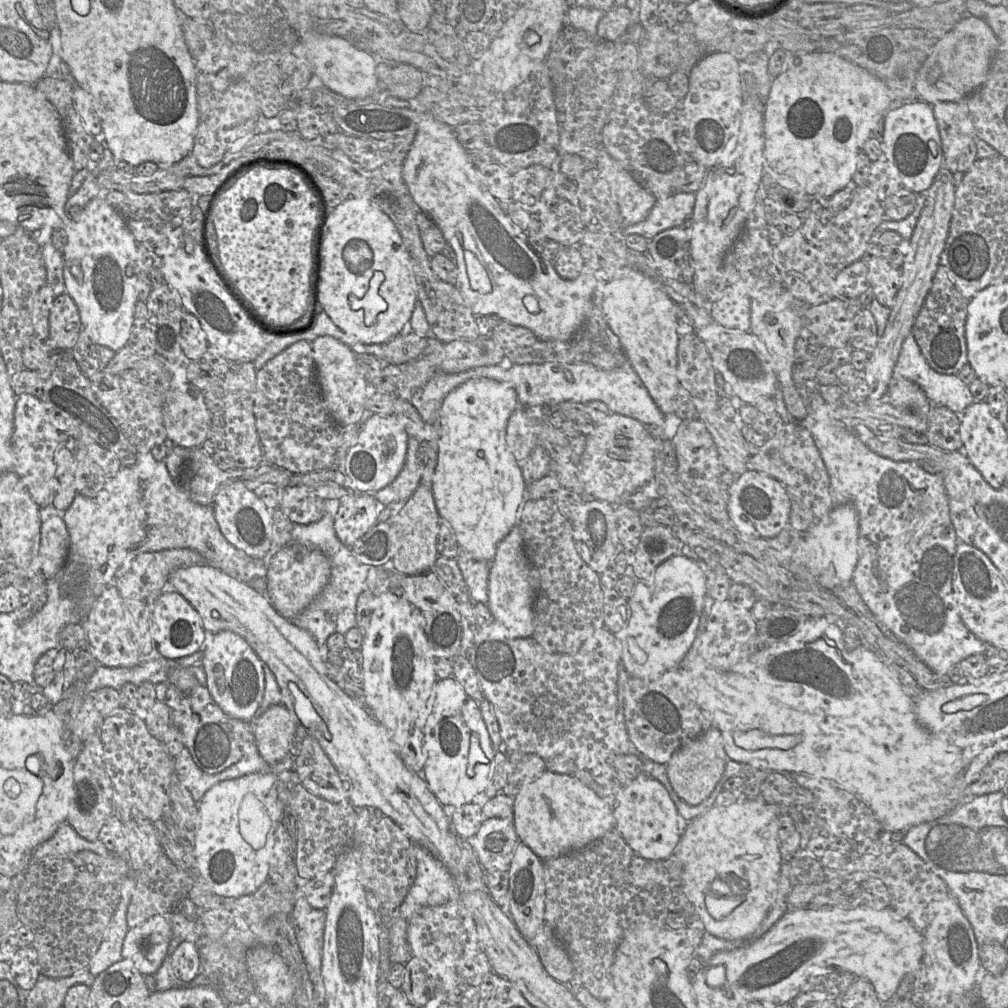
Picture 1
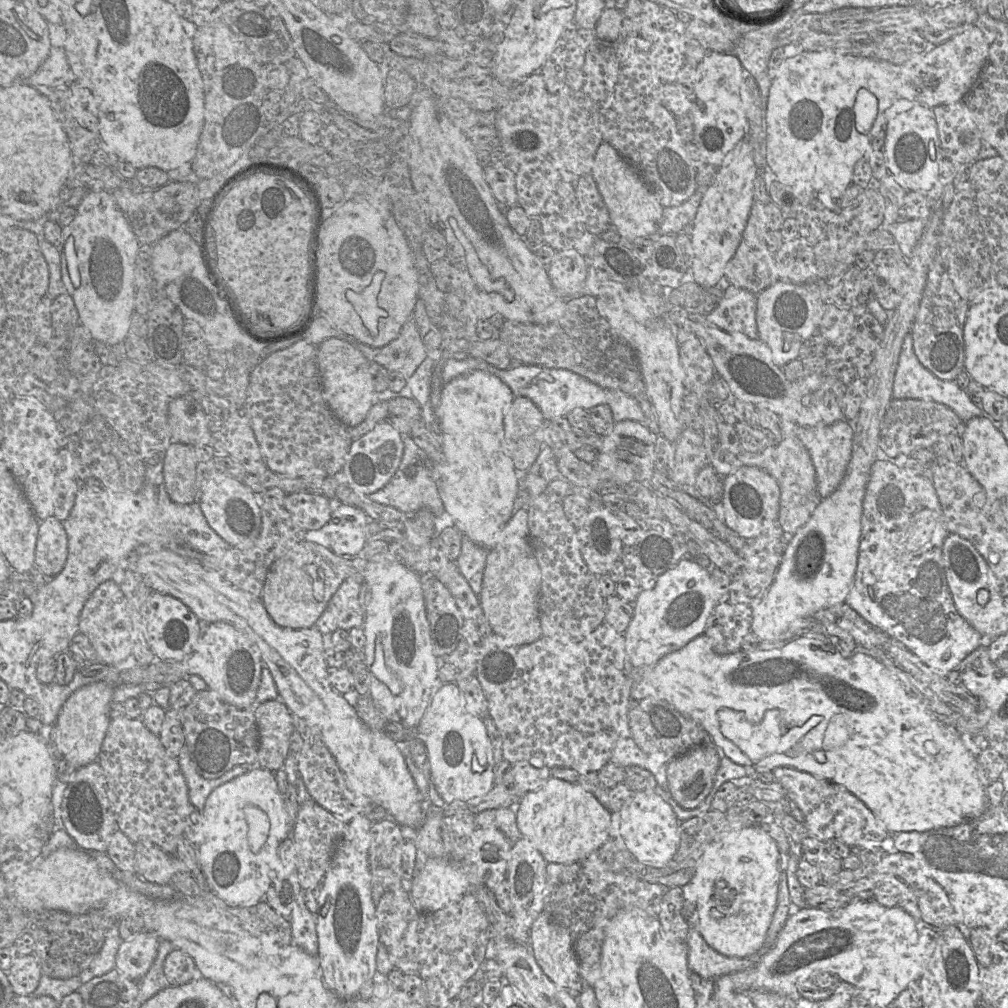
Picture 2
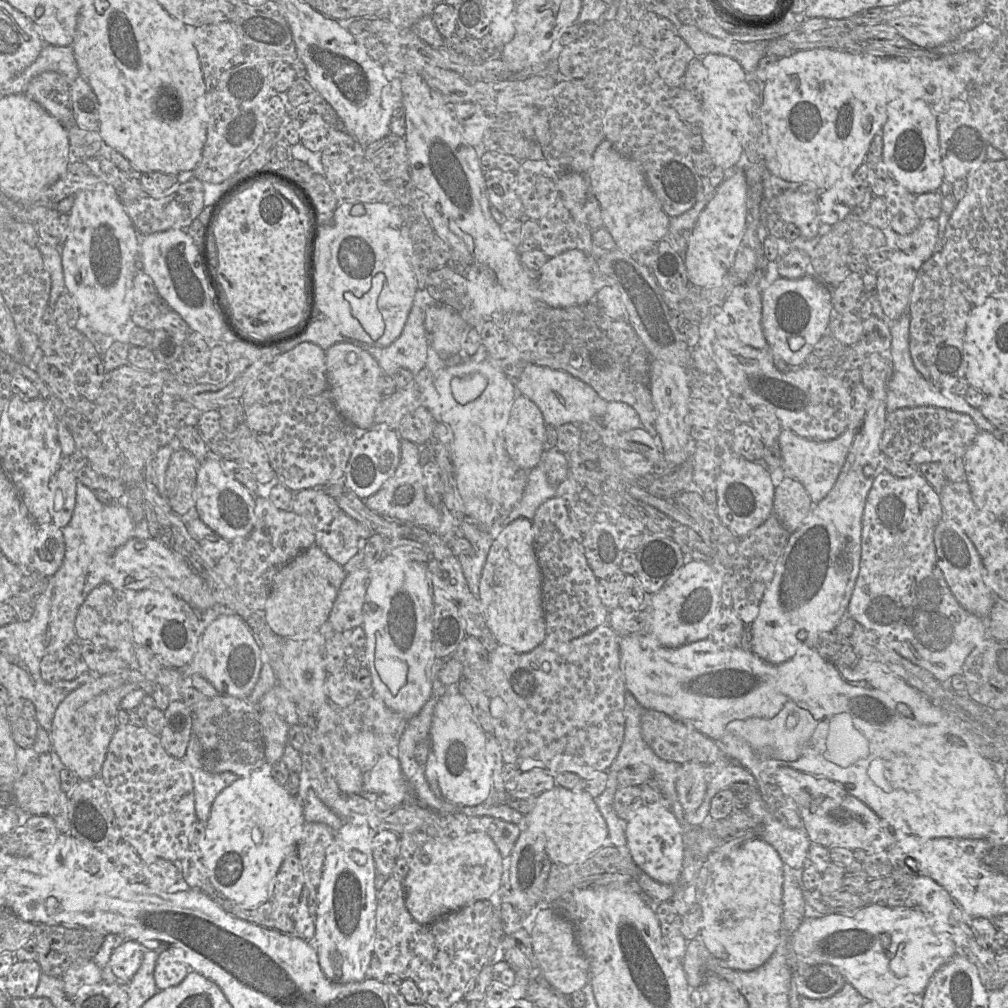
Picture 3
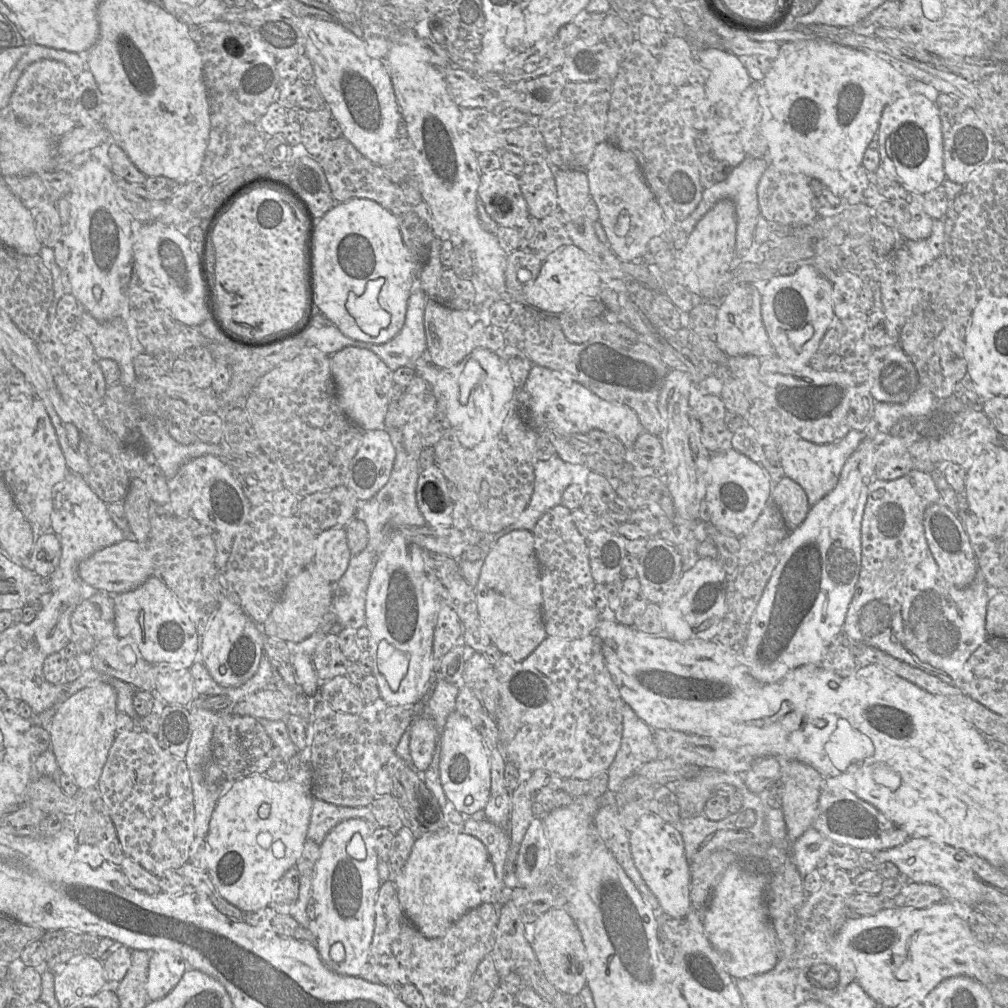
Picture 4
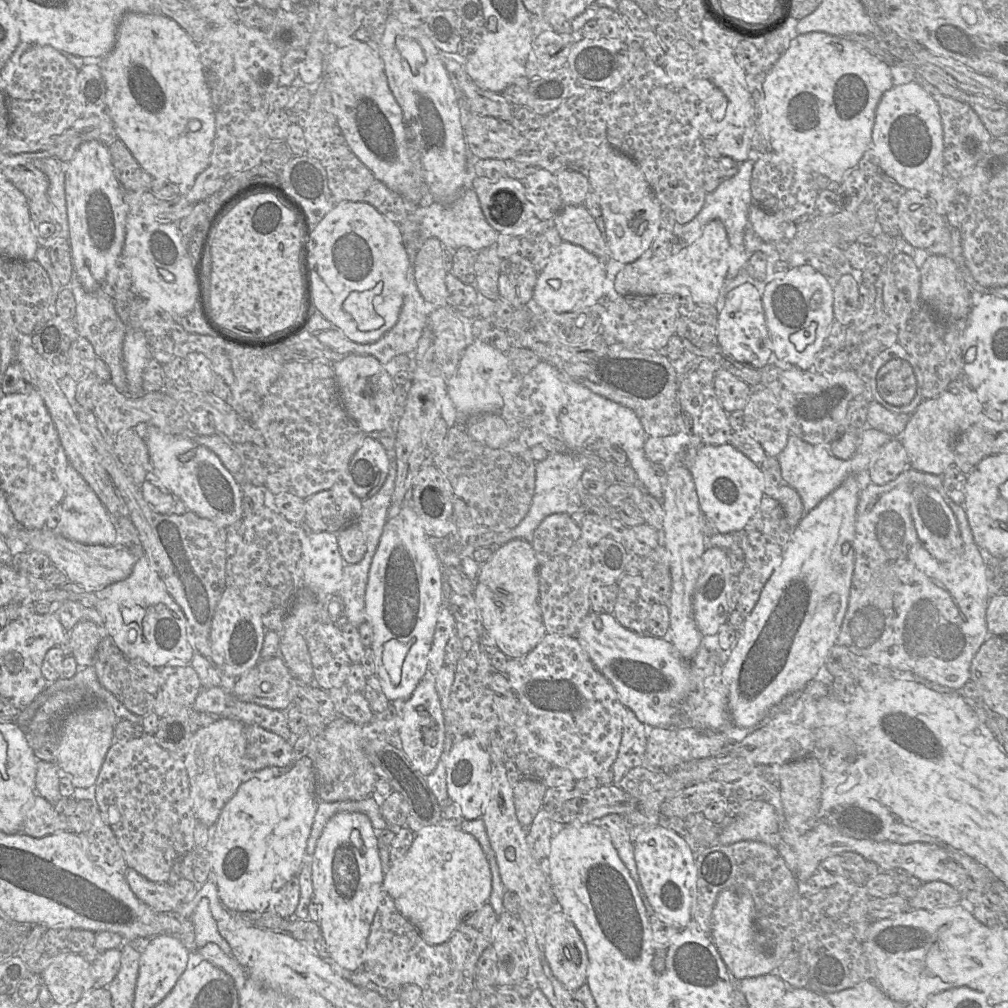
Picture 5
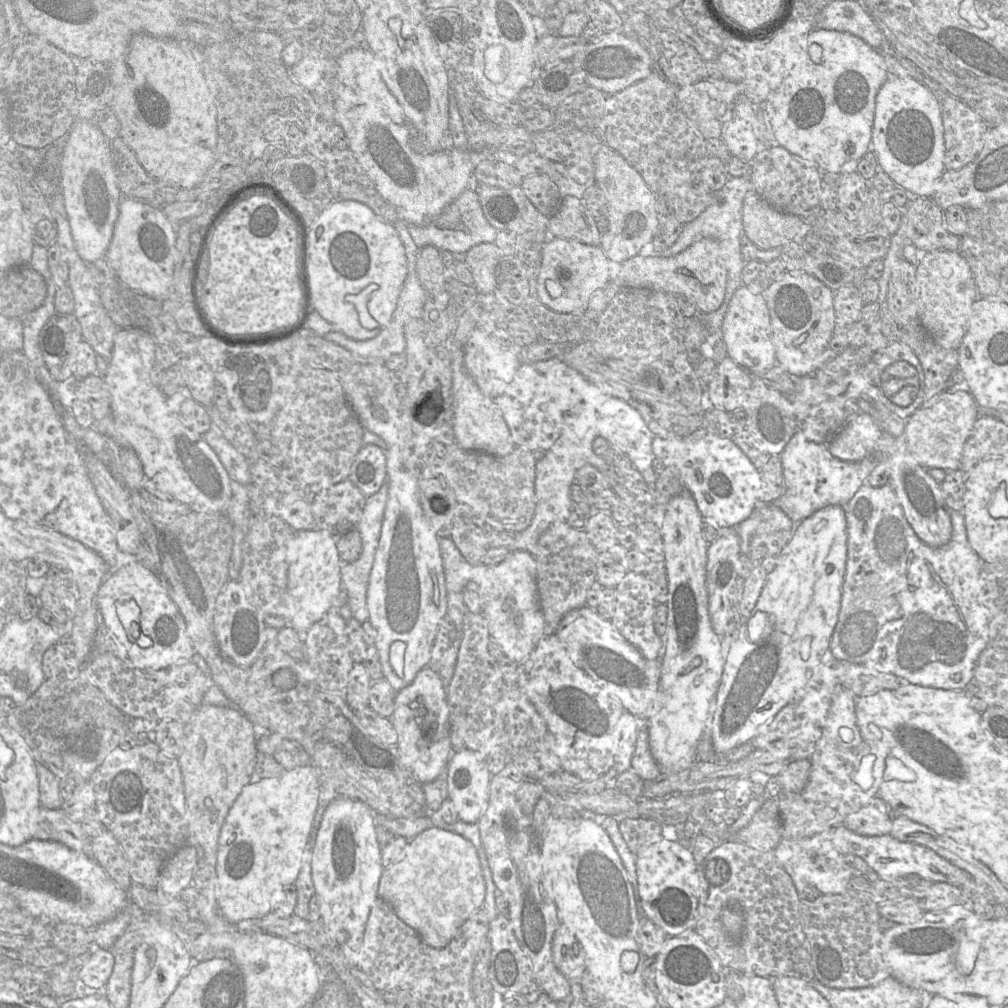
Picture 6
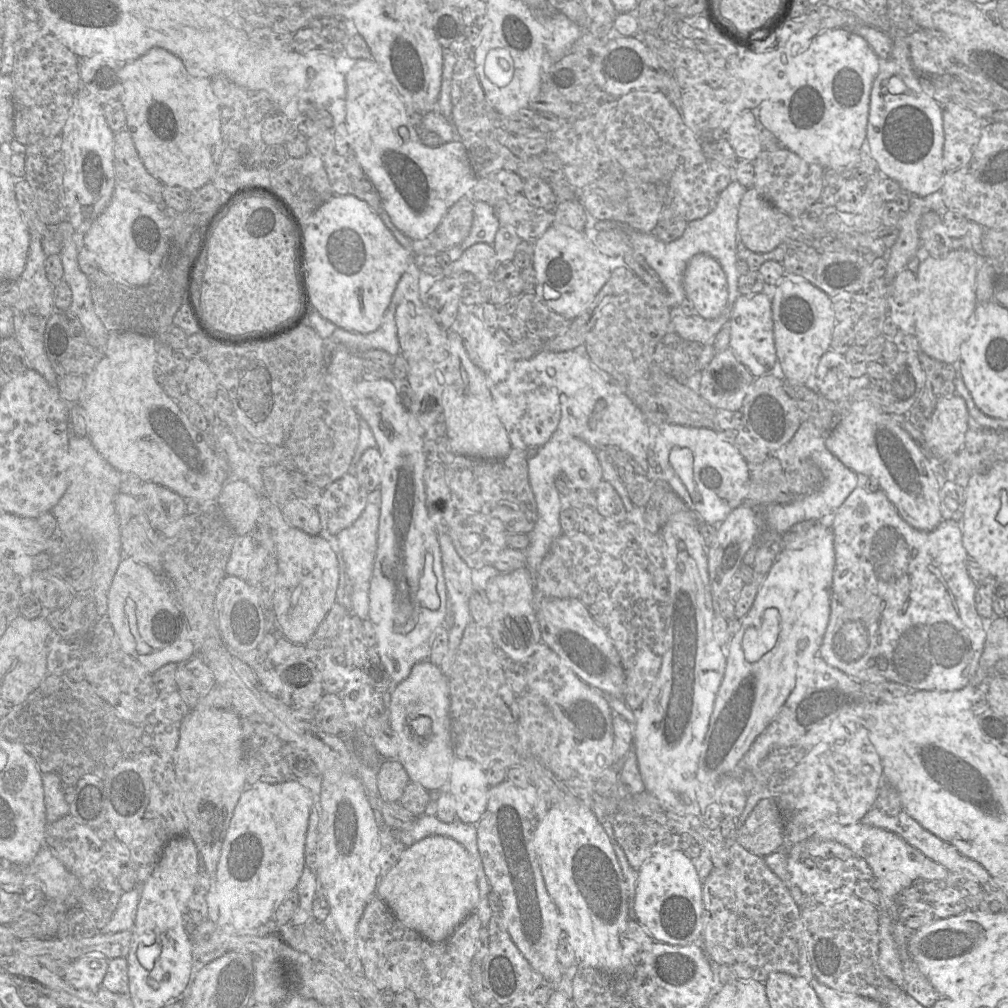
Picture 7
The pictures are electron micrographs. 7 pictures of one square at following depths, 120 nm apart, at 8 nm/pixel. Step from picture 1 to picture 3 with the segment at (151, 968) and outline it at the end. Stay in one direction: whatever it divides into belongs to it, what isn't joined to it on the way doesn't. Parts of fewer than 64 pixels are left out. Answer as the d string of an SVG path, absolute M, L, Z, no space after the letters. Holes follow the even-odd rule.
M126 939L114 949L108 966L103 969L103 980L108 983L129 982L140 968L146 949L139 942Z

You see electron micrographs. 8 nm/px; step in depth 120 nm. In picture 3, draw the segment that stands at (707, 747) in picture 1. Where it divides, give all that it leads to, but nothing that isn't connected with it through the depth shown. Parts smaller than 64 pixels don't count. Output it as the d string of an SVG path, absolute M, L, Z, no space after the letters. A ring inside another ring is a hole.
M699 762L679 765L676 780L677 796L685 813L694 812L702 803L708 785L708 767Z

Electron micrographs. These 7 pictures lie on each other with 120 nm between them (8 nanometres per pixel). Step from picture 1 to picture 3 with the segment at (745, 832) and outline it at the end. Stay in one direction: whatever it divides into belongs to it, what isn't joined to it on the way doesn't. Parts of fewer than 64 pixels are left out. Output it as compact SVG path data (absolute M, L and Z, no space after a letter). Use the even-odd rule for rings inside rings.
M756 837L740 843L738 846L733 848L722 861L716 861L711 866L710 874L706 881L706 890L703 893L702 924L699 935L710 953L727 967L739 971L751 971L765 964L775 952L776 947L780 942L783 876L783 861L781 860L778 852L761 837Z

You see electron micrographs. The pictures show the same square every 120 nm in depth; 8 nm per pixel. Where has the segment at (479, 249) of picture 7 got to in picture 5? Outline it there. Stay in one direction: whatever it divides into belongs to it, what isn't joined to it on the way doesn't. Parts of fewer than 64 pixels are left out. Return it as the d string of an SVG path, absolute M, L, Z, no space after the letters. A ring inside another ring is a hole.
M495 246L476 253L475 288L480 294L493 301L500 298L498 279L501 261Z

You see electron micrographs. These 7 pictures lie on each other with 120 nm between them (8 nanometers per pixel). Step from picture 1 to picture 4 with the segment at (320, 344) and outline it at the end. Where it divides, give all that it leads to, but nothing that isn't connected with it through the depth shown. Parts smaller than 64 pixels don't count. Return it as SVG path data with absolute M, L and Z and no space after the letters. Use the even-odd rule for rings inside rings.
M347 346L330 356L337 402L344 414L362 431L385 429L385 416L393 387L393 371L371 350Z

